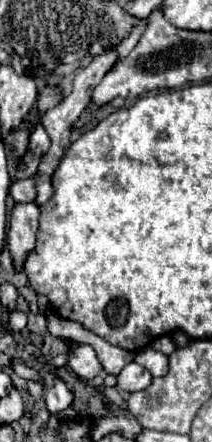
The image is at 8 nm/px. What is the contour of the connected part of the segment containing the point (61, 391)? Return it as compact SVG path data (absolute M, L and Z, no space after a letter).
M55 382L45 394L45 404L51 414L69 408L71 402L73 402L73 394L67 390L67 386L63 382Z

